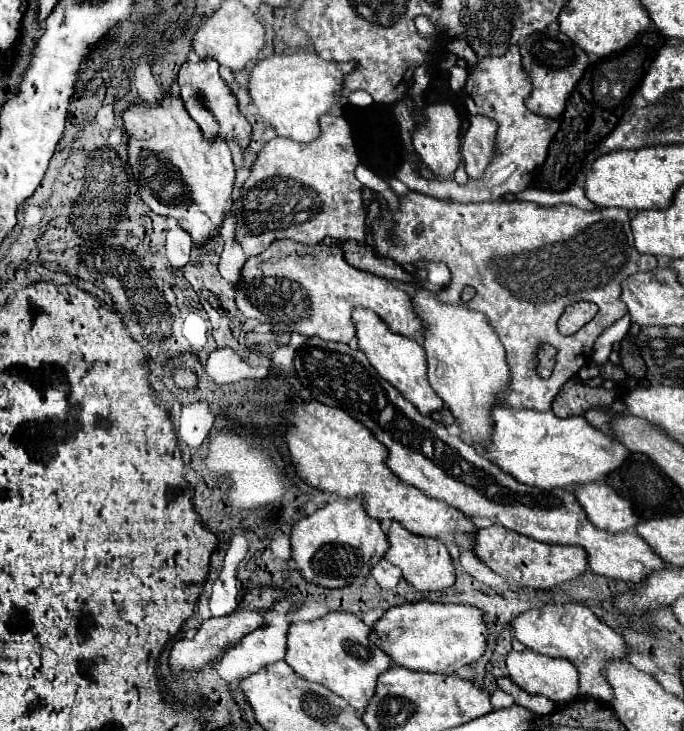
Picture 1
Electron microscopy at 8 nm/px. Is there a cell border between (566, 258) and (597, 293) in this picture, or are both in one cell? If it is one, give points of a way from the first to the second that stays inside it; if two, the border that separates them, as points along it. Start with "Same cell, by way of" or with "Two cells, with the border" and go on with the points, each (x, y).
Same cell, by way of (592, 294)

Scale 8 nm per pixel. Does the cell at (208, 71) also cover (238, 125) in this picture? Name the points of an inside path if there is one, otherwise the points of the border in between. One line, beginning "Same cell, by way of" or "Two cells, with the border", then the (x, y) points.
Same cell, by way of (204, 85), (233, 119), (239, 125)

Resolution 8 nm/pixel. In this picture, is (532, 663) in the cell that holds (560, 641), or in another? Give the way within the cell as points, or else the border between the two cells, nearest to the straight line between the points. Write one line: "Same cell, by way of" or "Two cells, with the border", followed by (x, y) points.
Two cells, with the border (527, 649), (545, 654), (546, 656), (553, 656), (554, 658), (566, 658), (566, 660), (574, 664), (579, 674), (580, 696)

